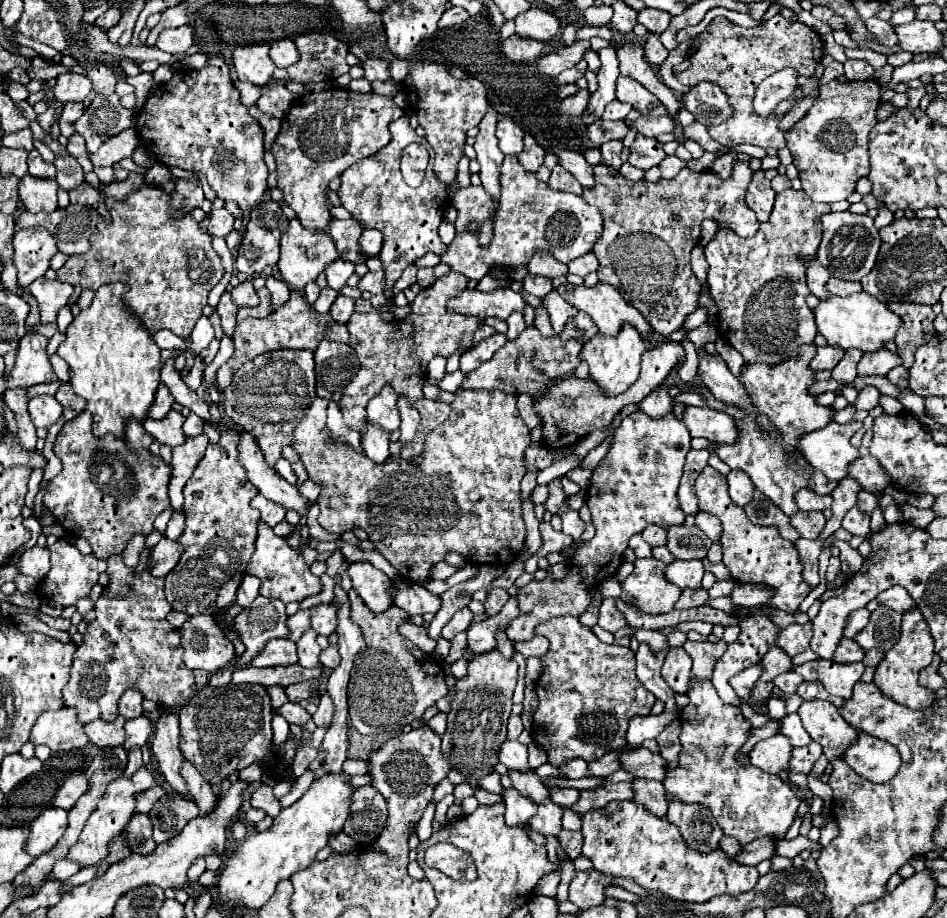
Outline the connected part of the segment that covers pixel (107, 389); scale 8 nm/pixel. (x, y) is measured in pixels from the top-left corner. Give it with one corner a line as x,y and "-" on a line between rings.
122,282
104,284
96,292
92,304
82,310
74,322
66,330
66,342
60,344
58,356
66,360
70,366
70,384
74,392
86,400
86,410
94,416
94,436
102,438
106,434
114,434
116,438
126,438
126,422
130,418
138,418
144,422
148,418
150,404
154,404
154,394
160,384
160,348
152,342
150,332
132,318
132,312
122,302
122,294
128,288

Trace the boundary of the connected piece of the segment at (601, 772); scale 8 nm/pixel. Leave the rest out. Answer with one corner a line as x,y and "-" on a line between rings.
618,750
604,754
602,758
598,758
594,762
588,762
588,776
606,778
608,774
612,774
616,770
618,770

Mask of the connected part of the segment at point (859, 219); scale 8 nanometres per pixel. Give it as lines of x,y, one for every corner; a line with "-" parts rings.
828,212
822,216
824,236
818,248
818,260
834,278
840,280
862,280
876,264
880,236
874,228
874,220
868,214
852,214
852,212

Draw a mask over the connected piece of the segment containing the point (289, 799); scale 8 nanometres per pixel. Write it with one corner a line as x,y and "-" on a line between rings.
307,769
304,774
297,779
295,785
293,784
292,790
286,794
286,796
282,796
280,798
280,804
286,808
286,806
292,806
304,792
306,792
306,788
312,784
314,781
313,772

